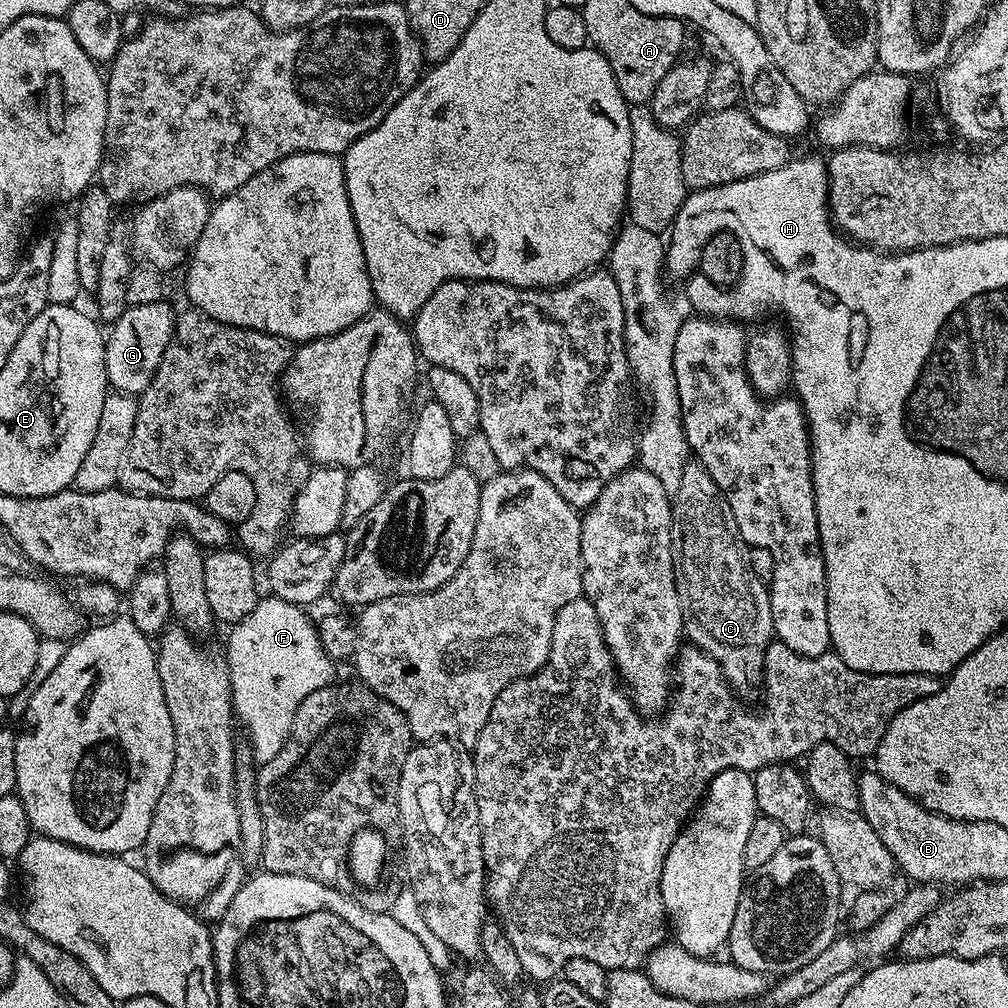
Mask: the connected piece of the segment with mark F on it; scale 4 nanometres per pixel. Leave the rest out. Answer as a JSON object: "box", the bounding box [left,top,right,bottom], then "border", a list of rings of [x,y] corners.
{"box":[228,594,334,762],"border":[[[268,594],[256,603],[254,610],[242,618],[242,622],[231,625],[228,636],[228,673],[232,683],[232,706],[235,715],[244,723],[248,731],[248,740],[252,743],[252,756],[256,762],[274,758],[278,750],[286,742],[289,730],[292,729],[294,714],[302,700],[314,690],[322,690],[322,686],[333,683],[332,668],[334,661],[328,657],[322,642],[316,633],[316,624],[307,616],[305,609],[299,604],[291,604],[285,600]]]}

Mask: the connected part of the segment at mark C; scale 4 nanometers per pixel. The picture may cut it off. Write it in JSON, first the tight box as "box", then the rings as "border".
{"box":[672,462,774,698],"border":[[[689,462],[682,470],[682,482],[678,482],[678,490],[672,496],[672,565],[684,611],[684,636],[720,664],[724,680],[737,696],[749,698],[755,692],[757,695],[764,682],[764,655],[774,640],[770,588],[748,564],[730,506],[714,478],[699,462]]]}

